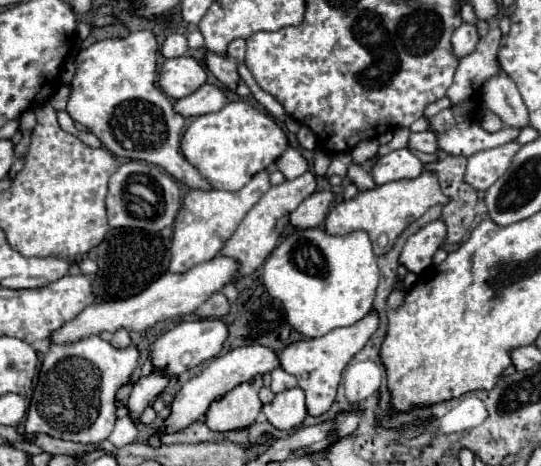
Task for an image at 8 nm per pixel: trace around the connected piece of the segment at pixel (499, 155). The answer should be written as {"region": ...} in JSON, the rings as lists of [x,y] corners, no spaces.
{"region":[[[511,141],[501,147],[475,153],[473,157],[469,157],[465,181],[469,185],[473,185],[477,191],[485,191],[505,173],[513,155],[517,153],[517,149],[519,149],[519,145],[515,141]]]}

